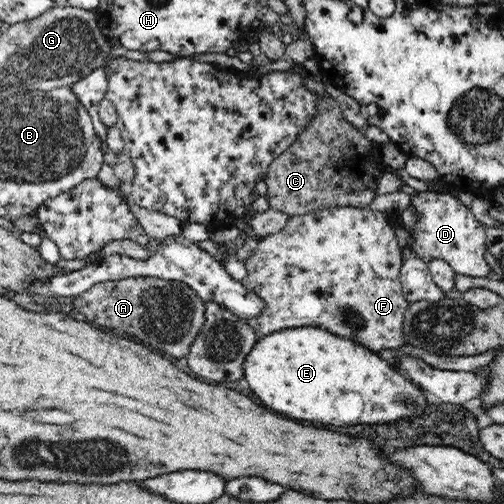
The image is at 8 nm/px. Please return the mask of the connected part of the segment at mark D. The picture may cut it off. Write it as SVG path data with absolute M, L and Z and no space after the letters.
M416 191L416 195L409 195L411 203L408 206L413 208L415 214L415 223L410 229L412 236L412 243L409 245L410 250L420 260L429 263L431 260L446 261L453 269L456 275L472 276L485 278L491 268L486 261L486 229L487 226L481 223L474 217L471 210L463 206L457 197L450 193L443 193L441 191Z

